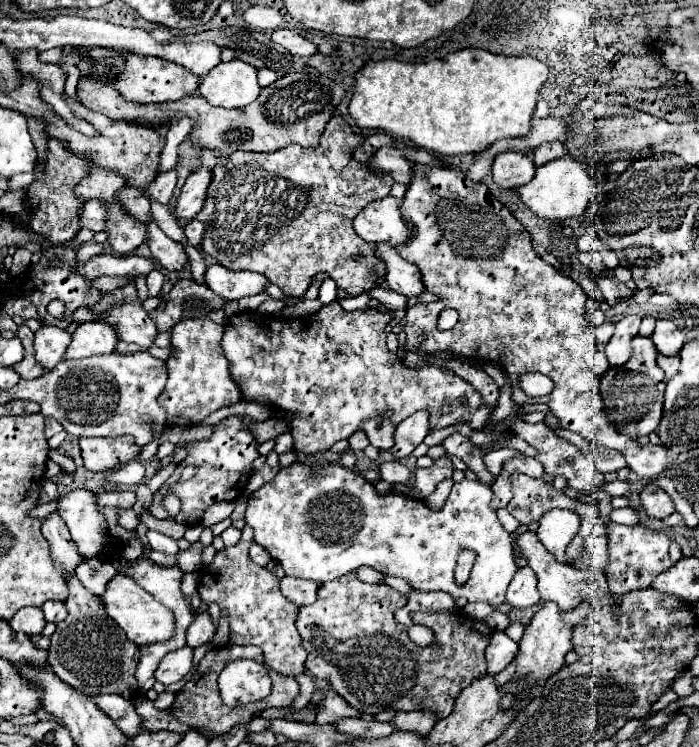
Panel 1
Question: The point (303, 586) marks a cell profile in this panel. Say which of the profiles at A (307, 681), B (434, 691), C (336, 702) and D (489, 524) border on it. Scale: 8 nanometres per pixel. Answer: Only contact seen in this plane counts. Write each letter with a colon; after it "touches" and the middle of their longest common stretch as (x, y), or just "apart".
A: apart
B: touches (314, 601)
C: apart
D: touches (302, 578)

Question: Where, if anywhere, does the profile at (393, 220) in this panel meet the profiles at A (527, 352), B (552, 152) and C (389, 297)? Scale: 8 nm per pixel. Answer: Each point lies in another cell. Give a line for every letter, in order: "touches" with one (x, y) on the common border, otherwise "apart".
A: touches (406, 222)
B: apart
C: apart

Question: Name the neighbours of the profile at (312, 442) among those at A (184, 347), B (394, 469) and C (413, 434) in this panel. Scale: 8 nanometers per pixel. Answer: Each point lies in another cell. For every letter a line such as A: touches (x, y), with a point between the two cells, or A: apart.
A: touches (228, 364)
B: apart
C: touches (414, 413)

